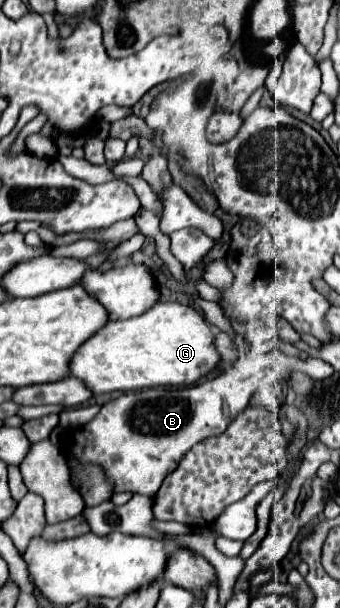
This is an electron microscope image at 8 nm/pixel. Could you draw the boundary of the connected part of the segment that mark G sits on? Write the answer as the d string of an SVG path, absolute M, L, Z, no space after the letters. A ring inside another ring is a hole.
M157 303L153 309L139 317L131 317L125 321L111 321L101 331L97 331L87 343L83 343L71 359L71 375L85 381L85 385L95 393L111 393L111 391L139 391L147 387L179 387L193 385L201 377L209 375L221 363L221 355L215 347L215 333L205 319L205 315L181 303Z

